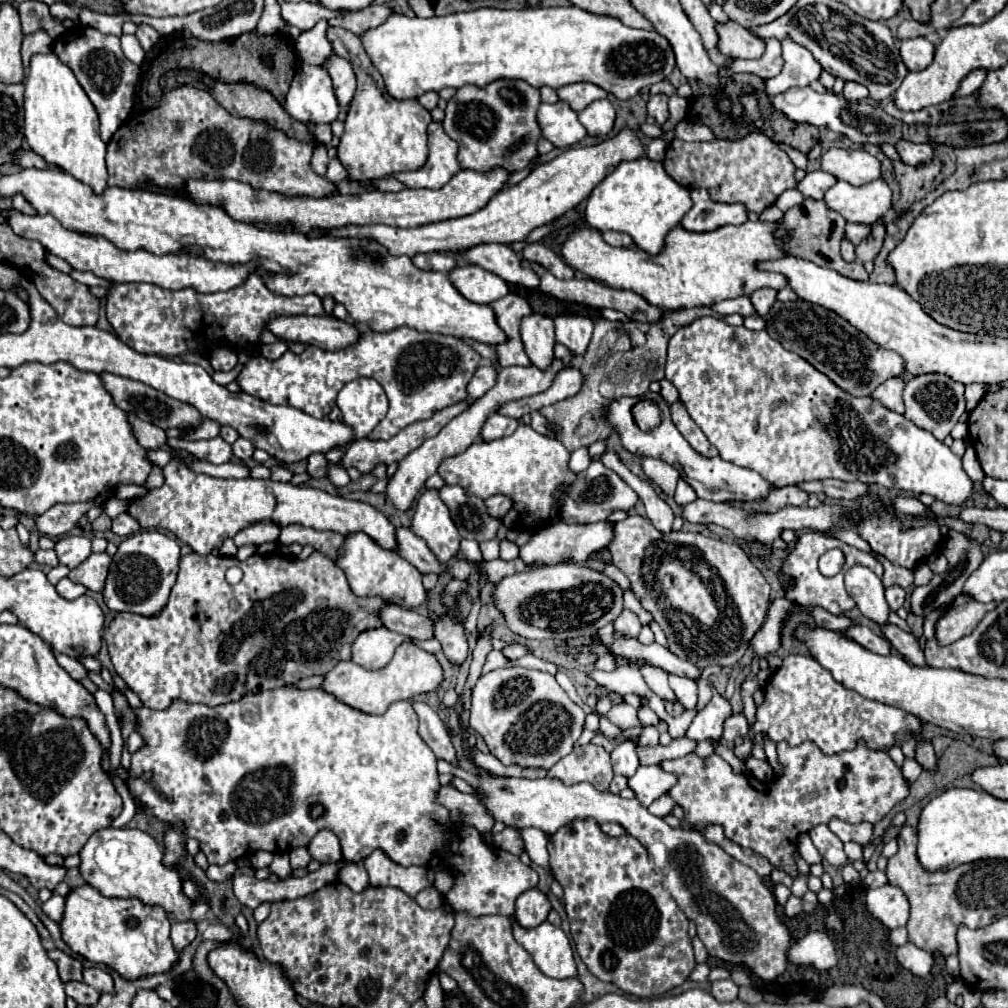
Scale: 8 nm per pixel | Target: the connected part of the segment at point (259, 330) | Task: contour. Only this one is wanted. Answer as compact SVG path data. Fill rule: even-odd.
M255 273L243 287L235 291L217 291L203 295L191 291L167 291L153 283L111 283L107 289L107 319L115 335L139 353L153 353L163 357L179 355L209 355L219 343L243 353L259 353L261 335L271 319L283 315L323 315L321 299L317 295L283 297L271 293L261 277Z

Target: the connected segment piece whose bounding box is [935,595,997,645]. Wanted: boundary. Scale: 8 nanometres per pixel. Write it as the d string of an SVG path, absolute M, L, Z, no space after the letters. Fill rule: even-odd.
M959 595L935 623L935 641L939 645L951 645L959 641L977 627L985 613L993 611L995 607L997 603L981 603L969 595Z

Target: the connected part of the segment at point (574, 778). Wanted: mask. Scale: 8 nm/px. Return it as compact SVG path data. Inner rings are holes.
M593 743L575 747L573 753L563 757L551 771L551 777L561 779L565 785L573 783L591 783L599 791L609 791L609 783L613 779L613 767L609 753Z

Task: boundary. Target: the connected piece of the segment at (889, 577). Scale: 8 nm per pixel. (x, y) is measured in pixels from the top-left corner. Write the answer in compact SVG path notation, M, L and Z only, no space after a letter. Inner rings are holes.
M877 557L883 567L885 567L885 575L883 575L883 587L893 587L893 585L899 585L903 589L907 589L909 585L913 585L913 569L907 569L907 567L895 567L891 561L887 561L885 557Z

